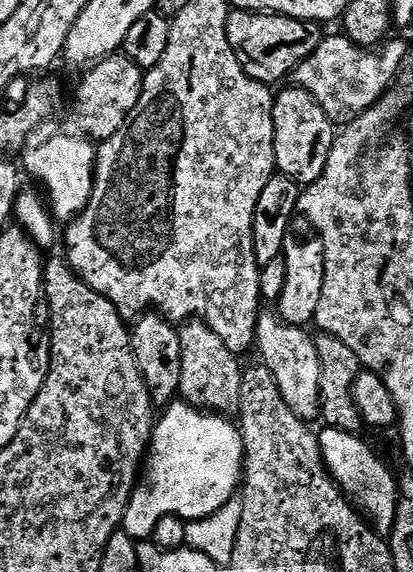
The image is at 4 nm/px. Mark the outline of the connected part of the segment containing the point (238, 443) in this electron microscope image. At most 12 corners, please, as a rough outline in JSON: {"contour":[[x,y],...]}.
{"contour":[[164,407],[123,523],[149,540],[235,498],[245,441],[228,417]]}

